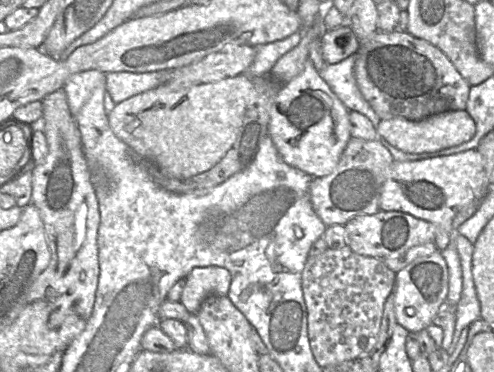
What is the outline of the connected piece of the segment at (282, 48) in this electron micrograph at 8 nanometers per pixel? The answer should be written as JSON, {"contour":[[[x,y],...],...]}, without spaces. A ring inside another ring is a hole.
{"contour":[[[298,31],[285,39],[255,47],[255,58],[247,74],[250,77],[269,76],[275,63],[296,47],[300,39],[301,33]]]}

